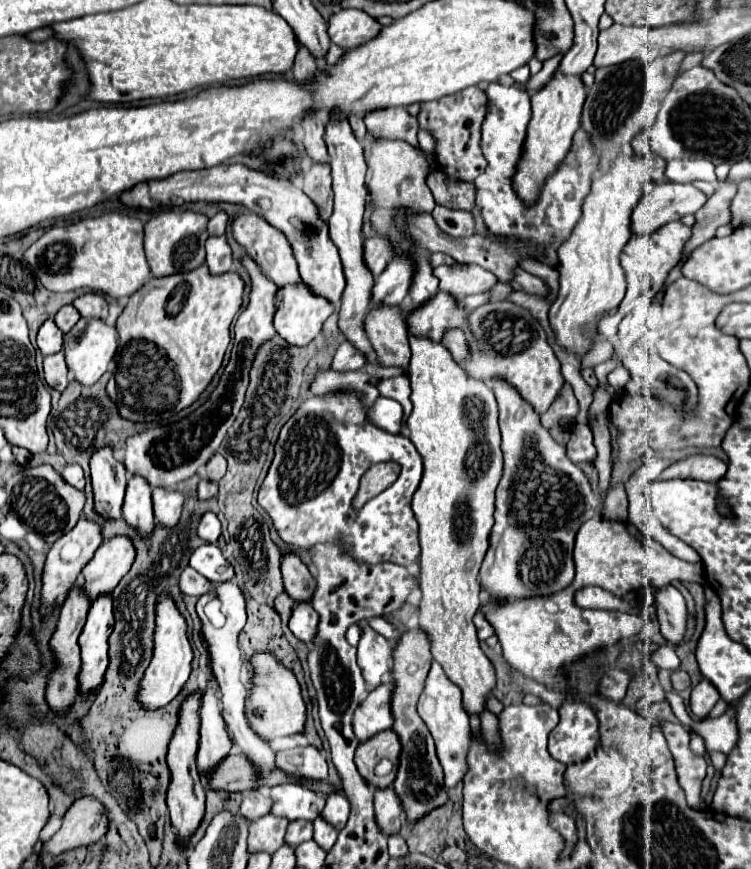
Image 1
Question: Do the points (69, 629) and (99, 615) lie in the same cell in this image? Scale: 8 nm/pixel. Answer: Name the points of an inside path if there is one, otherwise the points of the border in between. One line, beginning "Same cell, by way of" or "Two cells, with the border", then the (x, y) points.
Two cells, with the border (79, 687), (77, 677), (81, 670), (82, 661), (78, 638), (84, 629), (92, 602)

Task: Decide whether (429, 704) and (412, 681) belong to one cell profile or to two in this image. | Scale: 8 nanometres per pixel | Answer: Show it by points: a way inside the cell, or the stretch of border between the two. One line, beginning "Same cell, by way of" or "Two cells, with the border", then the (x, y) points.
Two cells, with the border (433, 661), (425, 681), (424, 691), (421, 693), (417, 705), (417, 711), (420, 718), (426, 722), (434, 737), (436, 752), (444, 771), (445, 782)

